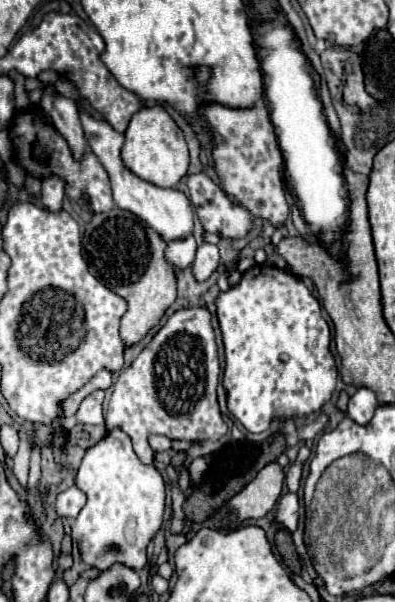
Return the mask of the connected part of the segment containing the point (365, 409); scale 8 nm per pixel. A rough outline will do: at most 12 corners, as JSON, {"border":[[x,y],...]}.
{"border":[[361,387],[349,399],[347,415],[367,425],[377,403],[371,389]]}

